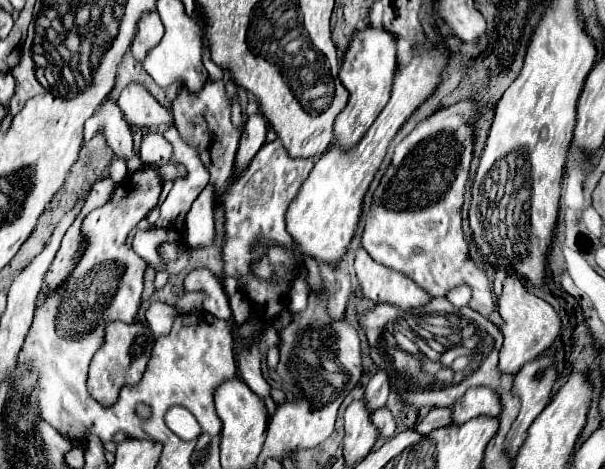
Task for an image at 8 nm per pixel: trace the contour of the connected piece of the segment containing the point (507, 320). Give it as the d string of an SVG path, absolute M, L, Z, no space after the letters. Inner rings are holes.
M517 277L505 279L503 295L497 301L497 311L503 319L501 331L505 335L503 347L499 351L499 371L503 373L515 375L527 361L535 359L541 351L545 351L561 333L561 319L555 313L555 309L547 301L529 293Z

